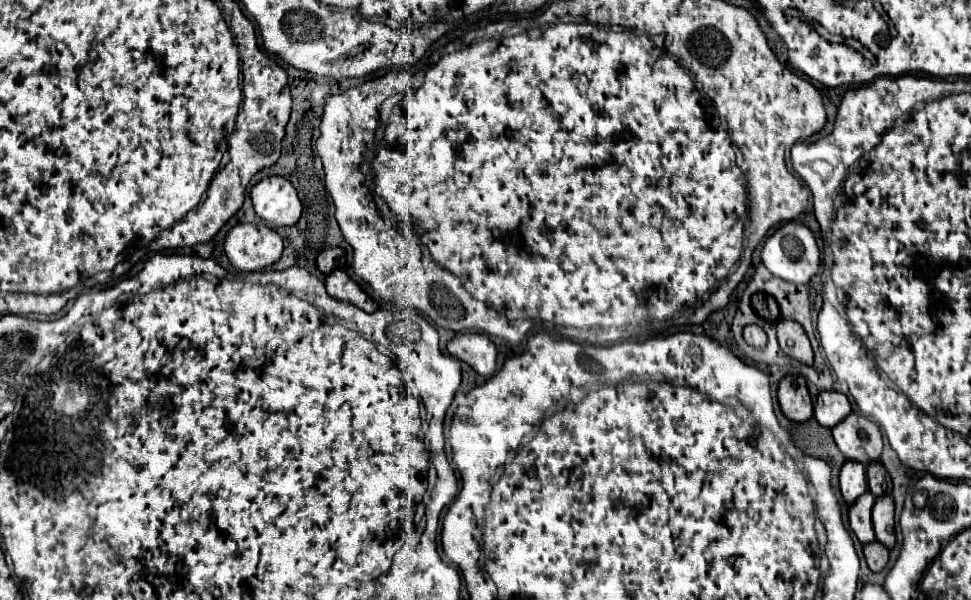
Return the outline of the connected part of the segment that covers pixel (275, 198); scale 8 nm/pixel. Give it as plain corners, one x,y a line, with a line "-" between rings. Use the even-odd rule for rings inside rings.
266,177
250,191
256,215
272,227
294,225
302,215
302,203
286,177

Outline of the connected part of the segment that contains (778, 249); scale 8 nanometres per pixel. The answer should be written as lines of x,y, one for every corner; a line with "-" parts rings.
798,221
784,223
766,239
766,243
762,247
762,263
776,277
790,281
790,283
804,283
806,285
818,273
818,267
820,267
820,251
818,251
818,245
816,245
812,231

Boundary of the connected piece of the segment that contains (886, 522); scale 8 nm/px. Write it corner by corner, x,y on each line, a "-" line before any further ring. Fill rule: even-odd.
890,495
876,499
872,509
872,523
876,539
884,543
888,549
892,549
896,543
896,535
894,535
894,499

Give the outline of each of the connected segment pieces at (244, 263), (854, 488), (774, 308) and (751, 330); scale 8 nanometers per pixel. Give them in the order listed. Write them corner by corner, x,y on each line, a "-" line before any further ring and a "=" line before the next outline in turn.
236,225
224,243
226,255
240,271
258,271
276,263
282,255
282,237
268,225
=
846,461
840,471
840,491
848,503
854,503
862,493
868,491
866,487
866,471
864,465
858,461
=
758,293
754,295
754,301
752,301
756,313
760,317
764,317
766,321
770,323
778,323
780,321
780,307
776,303
776,299
772,295
766,295
766,293
=
746,325
744,327
744,339
746,339
746,343
750,343
754,347
764,347
766,345
766,333
758,325

